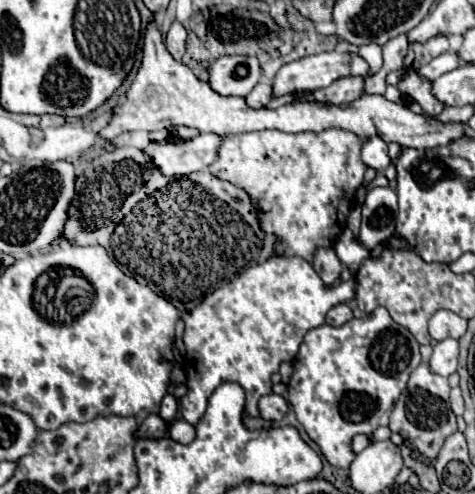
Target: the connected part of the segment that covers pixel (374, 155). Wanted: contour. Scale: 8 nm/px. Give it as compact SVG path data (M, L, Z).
M368 137L362 143L362 161L368 167L374 167L376 171L384 171L390 165L388 157L388 145L380 137Z

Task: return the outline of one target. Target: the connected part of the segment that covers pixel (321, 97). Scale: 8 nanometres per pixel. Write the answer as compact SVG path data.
M346 77L334 81L330 87L312 91L308 97L304 97L304 101L324 101L340 105L358 99L362 93L364 93L364 77Z

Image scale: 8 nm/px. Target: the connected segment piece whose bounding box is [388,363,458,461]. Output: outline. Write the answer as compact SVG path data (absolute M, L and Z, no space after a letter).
M420 363L408 381L408 387L402 391L400 399L396 401L396 407L390 415L390 431L400 433L414 451L418 451L424 459L434 461L444 445L444 441L456 433L456 415L450 409L450 385L446 377L440 377L436 373L430 373L426 363Z

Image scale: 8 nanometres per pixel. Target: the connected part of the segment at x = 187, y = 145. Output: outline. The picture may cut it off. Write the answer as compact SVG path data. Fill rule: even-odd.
M200 133L190 141L152 141L144 155L164 175L188 175L206 169L218 153L222 137L216 133Z

